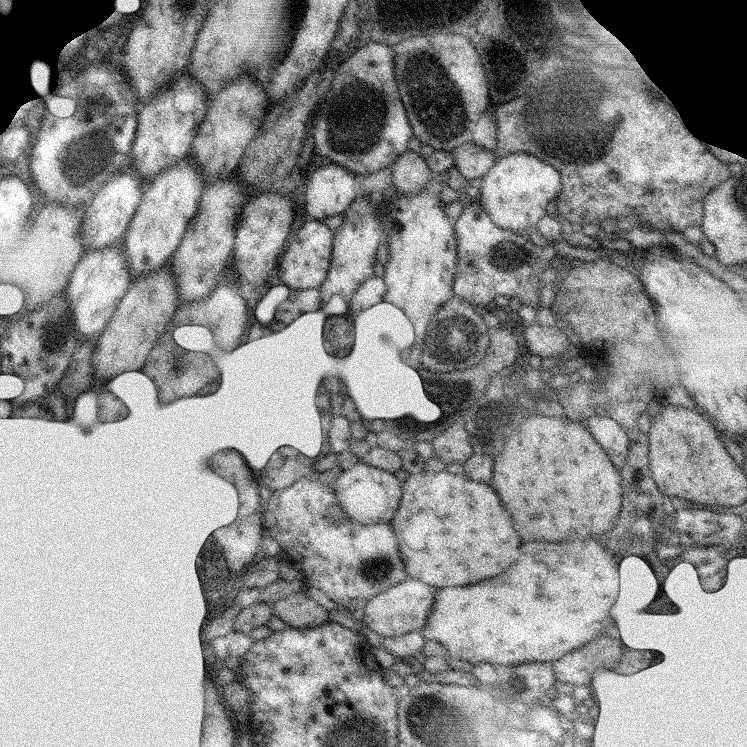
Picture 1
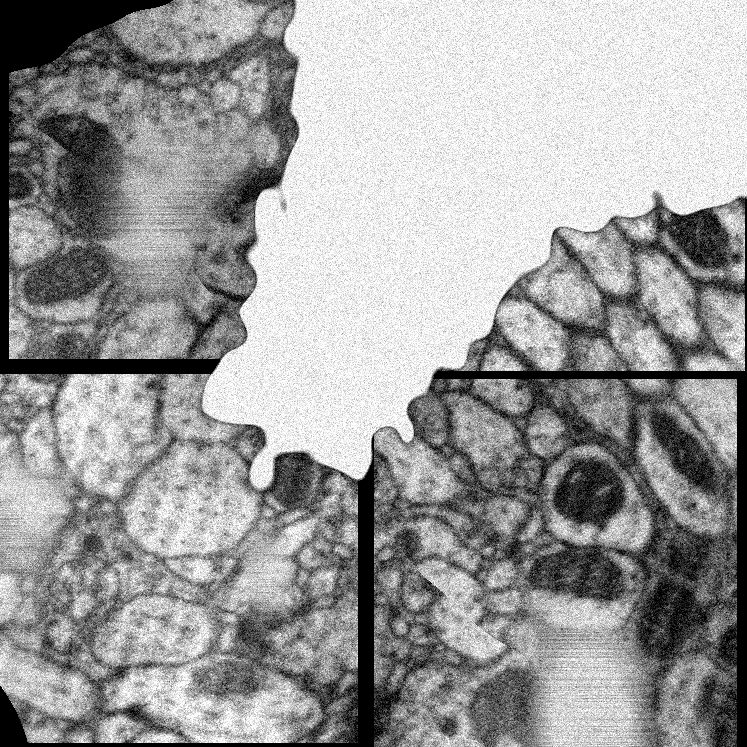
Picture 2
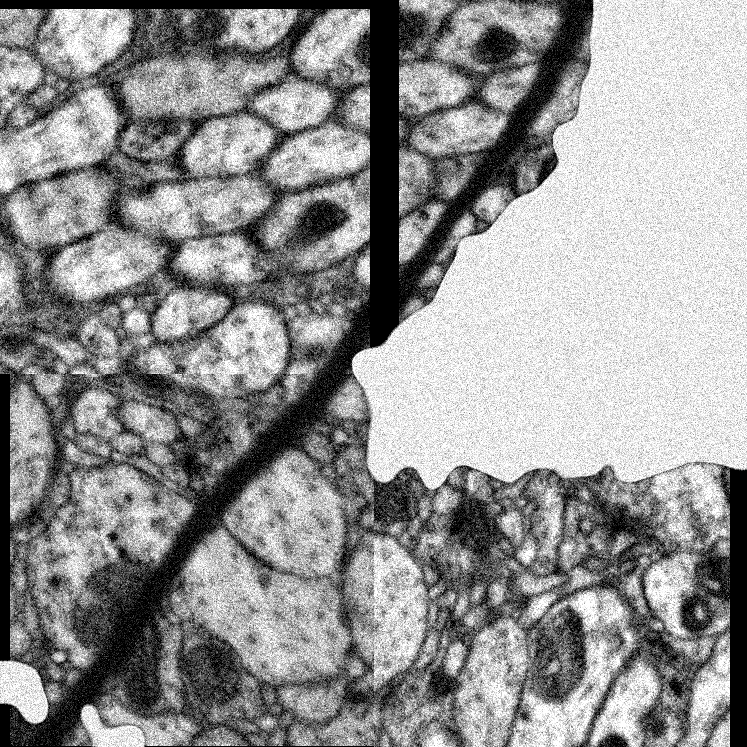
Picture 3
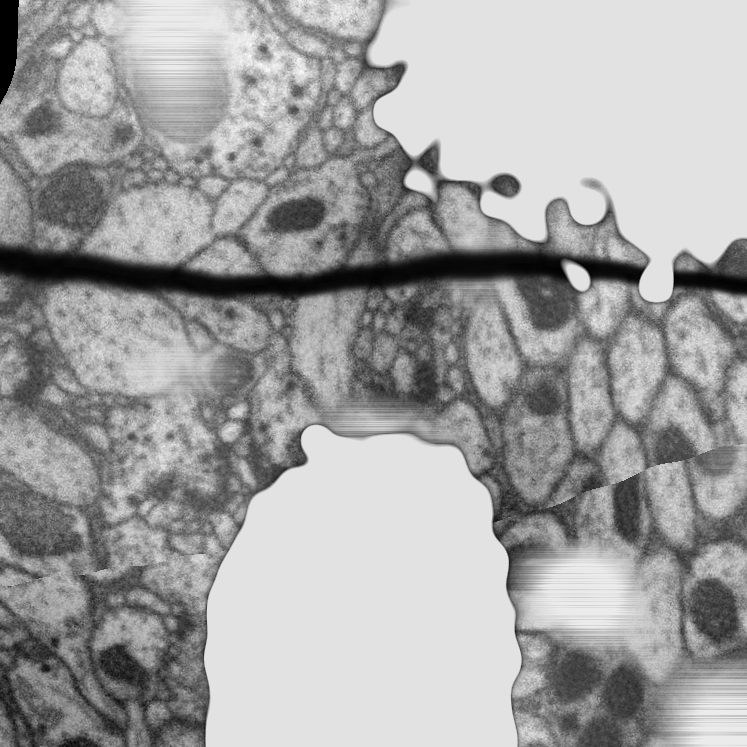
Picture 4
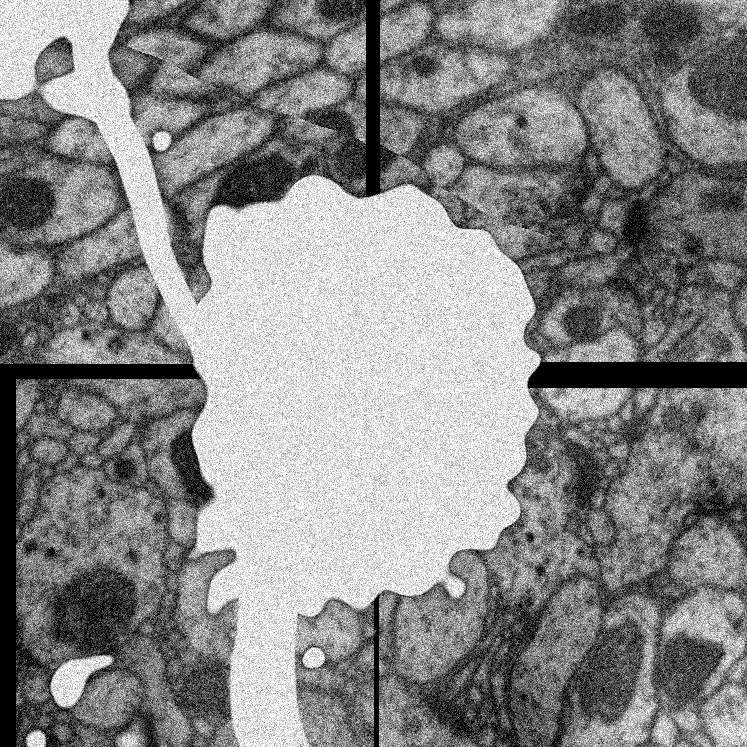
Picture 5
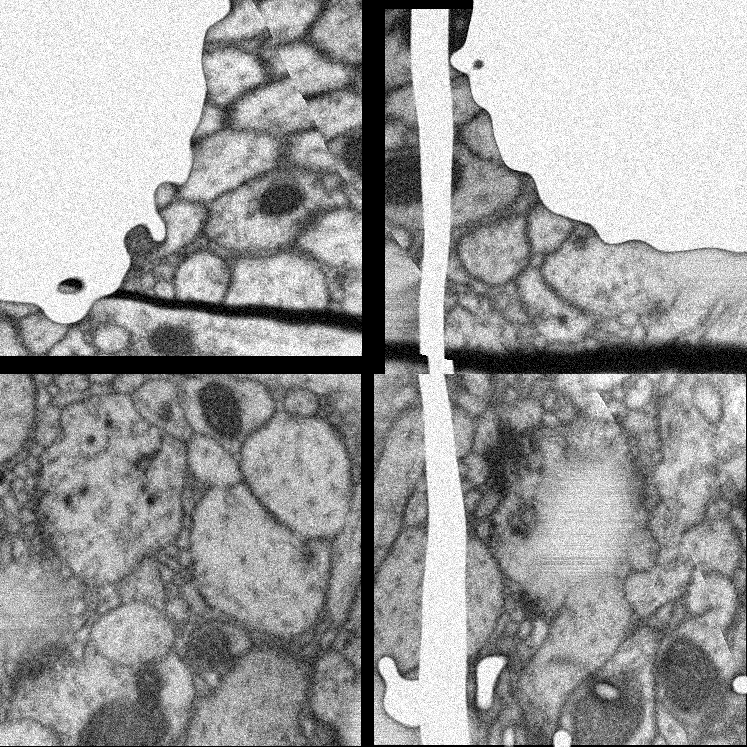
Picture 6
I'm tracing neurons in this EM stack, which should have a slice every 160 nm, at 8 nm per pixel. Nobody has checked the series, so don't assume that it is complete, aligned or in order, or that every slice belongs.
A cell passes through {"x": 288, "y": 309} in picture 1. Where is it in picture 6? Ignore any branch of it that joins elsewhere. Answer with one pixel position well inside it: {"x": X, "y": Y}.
{"x": 557, "y": 320}

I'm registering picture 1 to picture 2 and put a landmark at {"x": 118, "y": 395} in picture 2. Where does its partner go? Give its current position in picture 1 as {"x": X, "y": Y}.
{"x": 503, "y": 610}

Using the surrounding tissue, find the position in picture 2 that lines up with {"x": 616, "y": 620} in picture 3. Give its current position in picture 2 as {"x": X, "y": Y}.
{"x": 266, "y": 723}

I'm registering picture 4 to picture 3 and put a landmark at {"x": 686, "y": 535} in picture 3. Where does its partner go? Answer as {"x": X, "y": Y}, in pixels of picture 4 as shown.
{"x": 185, "y": 670}

